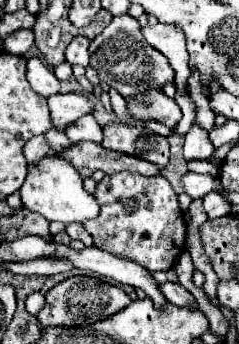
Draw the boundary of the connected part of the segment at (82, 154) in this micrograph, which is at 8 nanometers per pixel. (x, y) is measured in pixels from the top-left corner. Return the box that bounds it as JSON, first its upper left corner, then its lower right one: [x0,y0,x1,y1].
[59,142,161,178]

